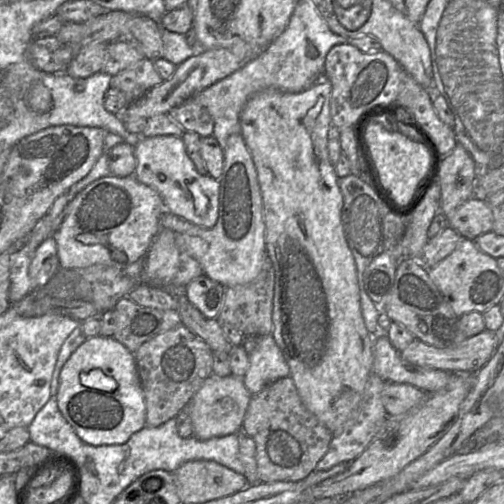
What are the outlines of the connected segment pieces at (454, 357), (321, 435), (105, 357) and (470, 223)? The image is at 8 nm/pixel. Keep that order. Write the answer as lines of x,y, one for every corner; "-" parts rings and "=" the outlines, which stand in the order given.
484,330
451,348
436,348
415,339
399,354
402,359
426,368
477,373
497,349
500,333
=
289,375
251,395
242,432
255,443
259,483
303,480
315,470
333,436
330,430
305,408
=
113,337
85,339
59,375
57,405
78,437
92,446
120,445
145,425
146,408
134,355
=
471,197
446,217
447,225
456,230
462,238
475,240
492,231
493,214
486,199

